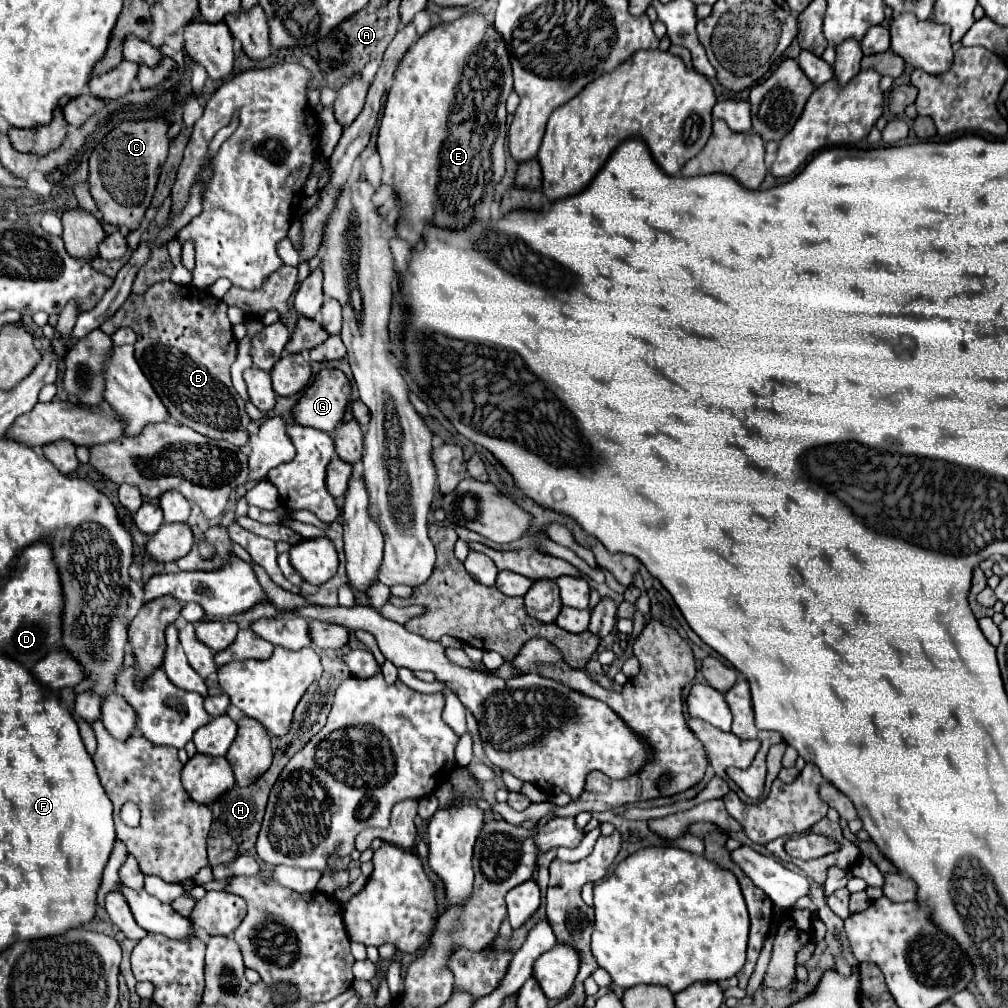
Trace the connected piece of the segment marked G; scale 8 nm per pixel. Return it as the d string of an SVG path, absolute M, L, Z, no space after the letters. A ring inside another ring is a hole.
M323 368L293 408L293 416L301 426L311 426L331 434L341 424L349 398L349 378L341 370Z

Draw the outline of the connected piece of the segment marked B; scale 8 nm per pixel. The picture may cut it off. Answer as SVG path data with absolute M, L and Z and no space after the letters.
M171 280L159 282L153 284L141 296L131 294L125 300L125 304L101 324L105 334L117 332L121 326L129 326L137 334L135 358L141 370L145 372L145 376L149 378L149 382L153 384L159 398L169 408L173 420L193 428L203 436L211 436L217 440L223 438L237 446L247 444L249 440L247 426L251 418L247 416L245 404L237 394L237 390L233 388L229 376L229 368L235 362L235 354L237 354L237 340L231 332L231 322L227 318L227 304L223 304L223 300L217 300L207 290L199 290L195 286L179 286Z

